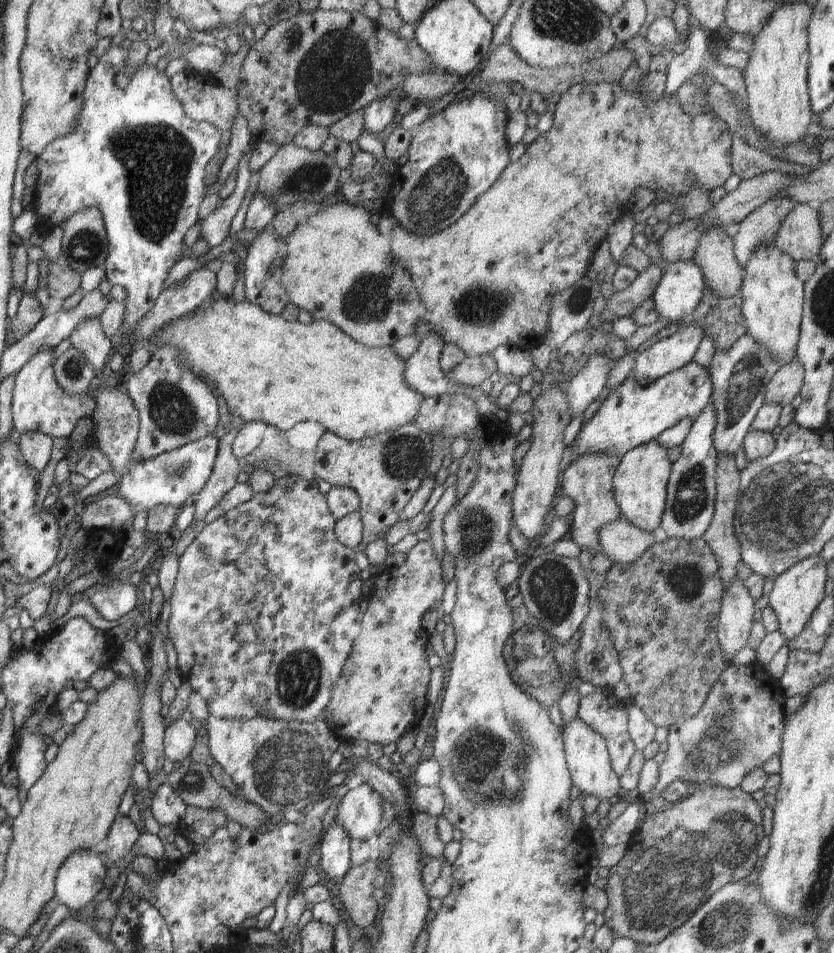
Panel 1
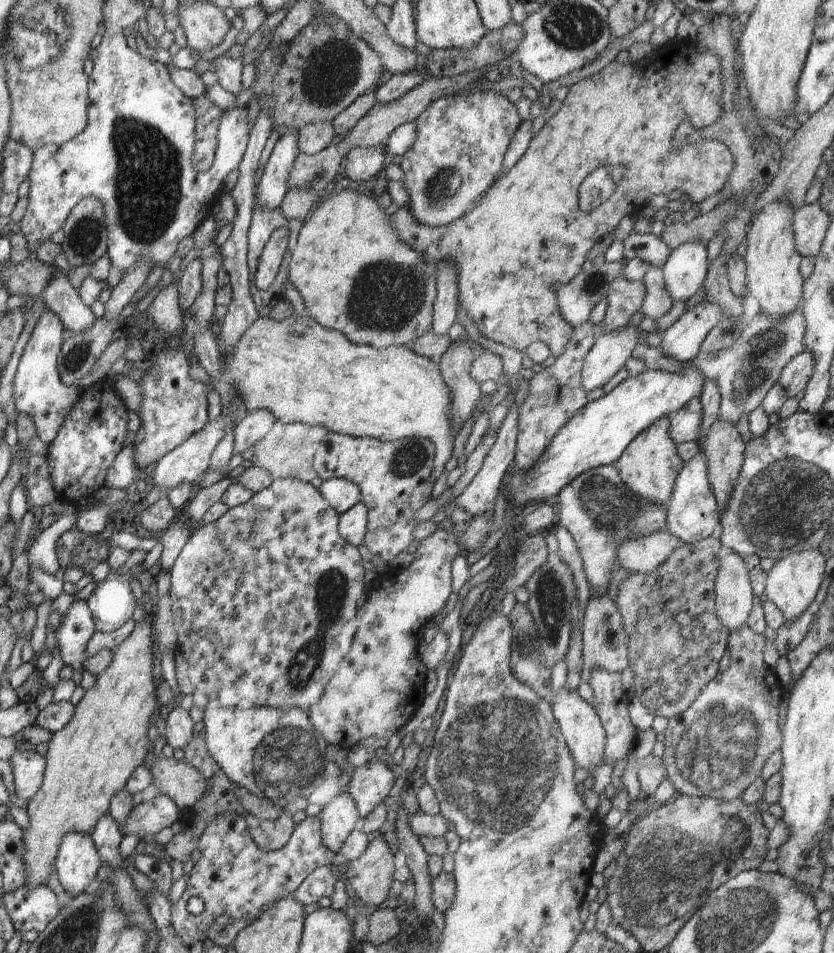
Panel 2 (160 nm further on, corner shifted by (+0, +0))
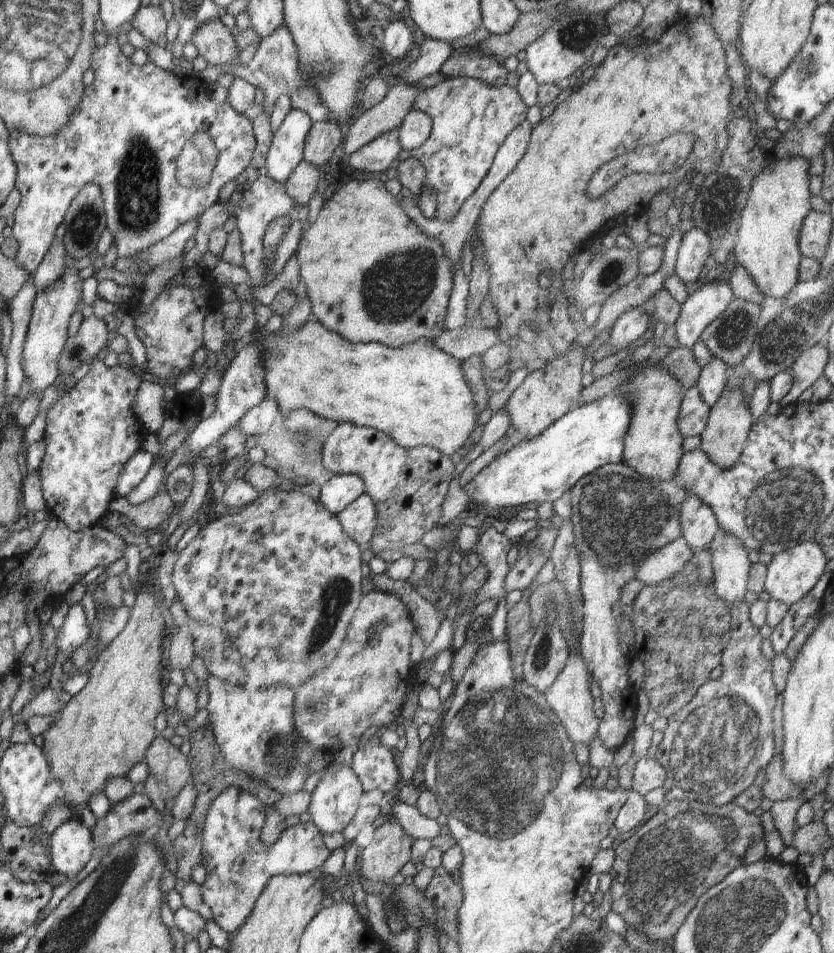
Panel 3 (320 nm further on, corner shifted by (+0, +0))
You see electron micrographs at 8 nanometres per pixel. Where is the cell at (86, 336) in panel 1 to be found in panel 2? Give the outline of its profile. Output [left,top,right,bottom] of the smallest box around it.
[39,269,98,334]

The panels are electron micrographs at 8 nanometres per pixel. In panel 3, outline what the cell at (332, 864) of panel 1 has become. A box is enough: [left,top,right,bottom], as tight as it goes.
[309,764,363,834]

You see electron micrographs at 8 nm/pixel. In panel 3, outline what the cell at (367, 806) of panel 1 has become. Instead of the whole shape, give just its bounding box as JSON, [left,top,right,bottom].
[351,740,401,794]

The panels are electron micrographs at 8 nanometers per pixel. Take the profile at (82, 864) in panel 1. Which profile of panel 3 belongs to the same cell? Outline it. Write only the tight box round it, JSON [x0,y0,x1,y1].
[48,816,96,878]

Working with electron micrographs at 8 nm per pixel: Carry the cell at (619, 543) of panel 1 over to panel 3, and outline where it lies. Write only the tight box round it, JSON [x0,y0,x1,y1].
[636,537,693,586]

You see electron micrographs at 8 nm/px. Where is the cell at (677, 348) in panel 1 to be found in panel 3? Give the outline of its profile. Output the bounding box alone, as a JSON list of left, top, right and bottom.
[676,281,735,349]

